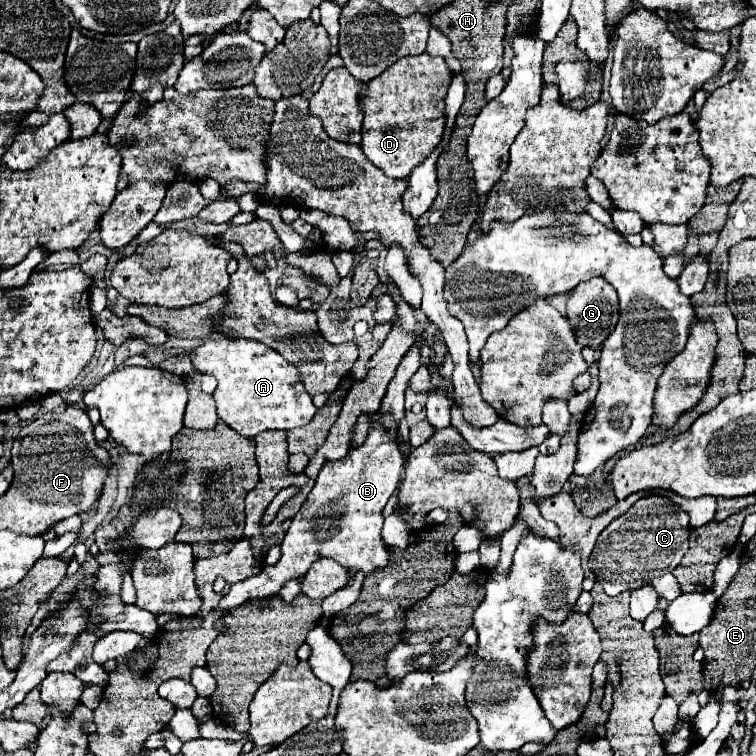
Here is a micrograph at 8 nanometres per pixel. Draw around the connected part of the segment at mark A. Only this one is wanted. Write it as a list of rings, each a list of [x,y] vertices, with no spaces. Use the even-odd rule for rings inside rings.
[[[206,341],[194,351],[192,361],[196,371],[210,373],[218,379],[218,387],[214,391],[218,417],[242,437],[254,437],[256,433],[270,429],[290,431],[296,427],[304,427],[316,415],[312,397],[300,383],[296,367],[260,341]]]

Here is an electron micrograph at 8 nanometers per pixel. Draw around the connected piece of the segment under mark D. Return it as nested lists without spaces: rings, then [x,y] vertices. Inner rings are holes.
[[[428,53],[408,55],[390,65],[384,73],[368,83],[364,99],[364,129],[362,151],[392,179],[406,179],[410,171],[420,165],[434,147],[442,141],[444,133],[444,97],[452,81],[452,71],[442,57]],[[394,107],[394,119],[388,119],[384,111]],[[402,107],[402,117],[398,109]]]

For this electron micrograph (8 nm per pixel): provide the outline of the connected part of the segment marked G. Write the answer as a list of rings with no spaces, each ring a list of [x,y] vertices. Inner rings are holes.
[[[592,277],[590,281],[578,285],[570,293],[566,309],[568,309],[566,317],[572,325],[576,341],[584,347],[588,345],[588,347],[594,347],[594,349],[598,349],[604,343],[604,339],[614,331],[618,317],[620,317],[620,303],[618,303],[616,289],[604,277]]]

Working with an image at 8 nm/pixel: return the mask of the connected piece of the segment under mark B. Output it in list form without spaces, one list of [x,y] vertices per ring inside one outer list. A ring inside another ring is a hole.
[[[380,425],[370,429],[366,443],[354,449],[354,453],[348,453],[338,461],[326,461],[304,505],[292,517],[292,525],[280,545],[282,555],[278,563],[265,565],[258,575],[234,583],[218,607],[228,611],[248,599],[272,597],[286,581],[304,577],[310,565],[320,557],[336,559],[348,571],[348,585],[354,581],[356,573],[370,575],[374,569],[384,567],[388,563],[388,551],[380,537],[384,523],[382,509],[398,485],[402,467],[404,457],[400,455],[396,435]]]

